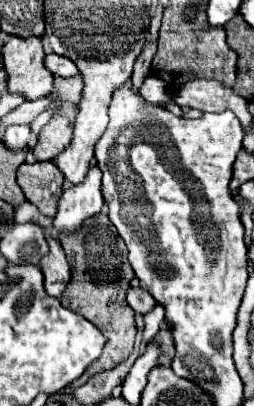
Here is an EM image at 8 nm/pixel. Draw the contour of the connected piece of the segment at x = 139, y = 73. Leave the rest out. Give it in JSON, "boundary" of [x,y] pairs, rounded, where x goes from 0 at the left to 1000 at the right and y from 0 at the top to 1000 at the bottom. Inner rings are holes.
{"boundary":[[[614,99],[583,103],[567,113],[567,123],[551,128],[551,138],[535,143],[535,158],[528,158],[528,182],[520,182],[520,217],[543,227],[543,212],[551,202],[567,202],[567,192],[591,182],[591,163],[598,163],[598,143],[614,133]]]}

